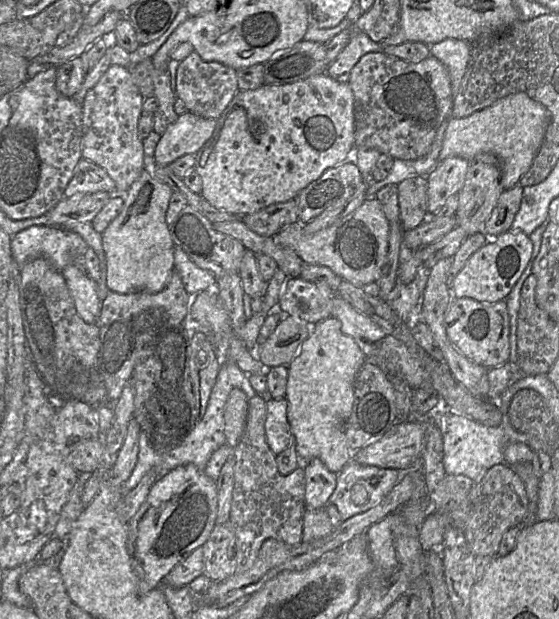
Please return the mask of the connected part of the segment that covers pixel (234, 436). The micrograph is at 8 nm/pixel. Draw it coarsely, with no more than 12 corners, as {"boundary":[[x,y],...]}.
{"boundary":[[239,388],[229,393],[223,416],[226,443],[243,435],[248,401]]}

